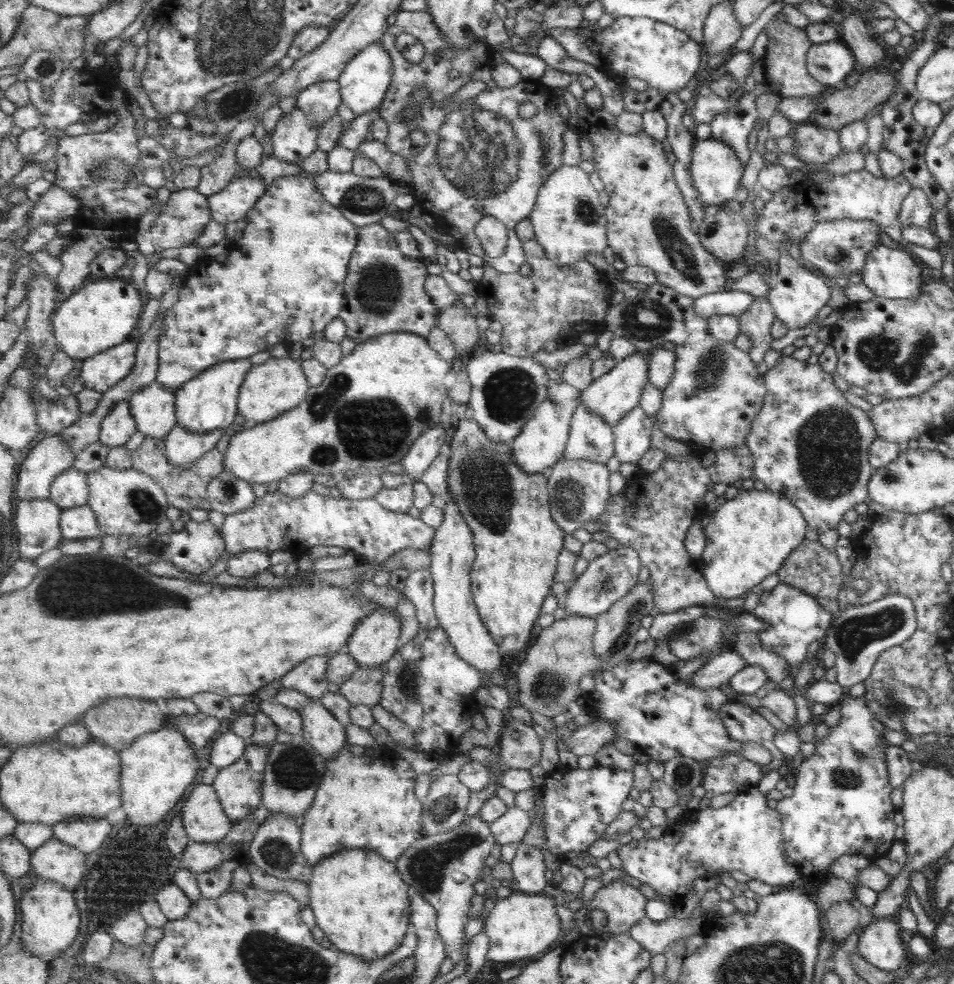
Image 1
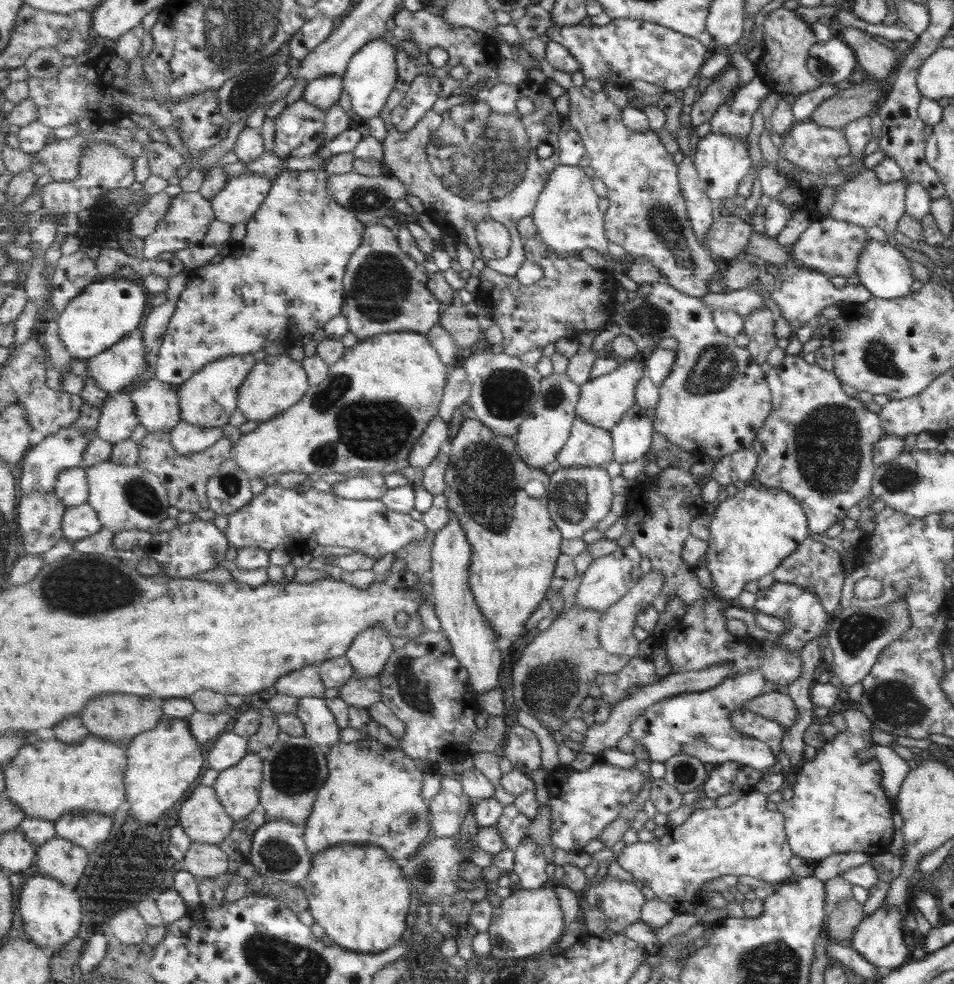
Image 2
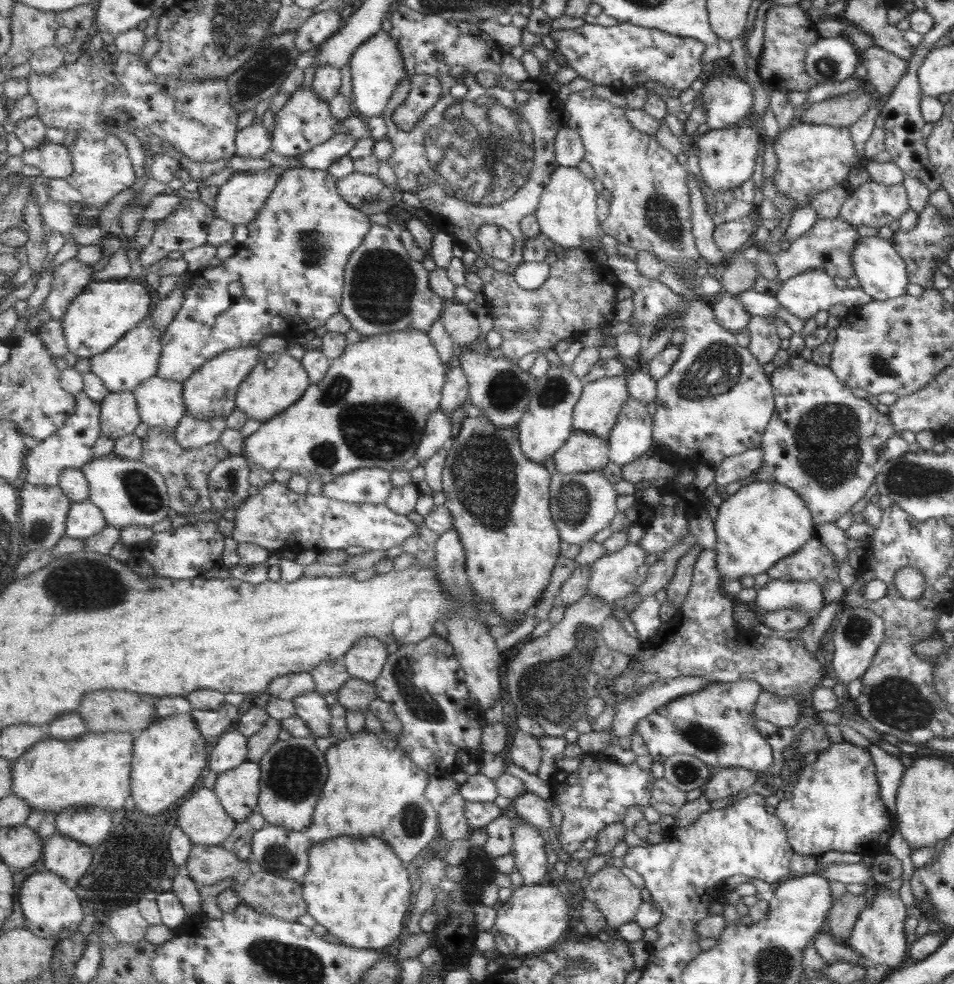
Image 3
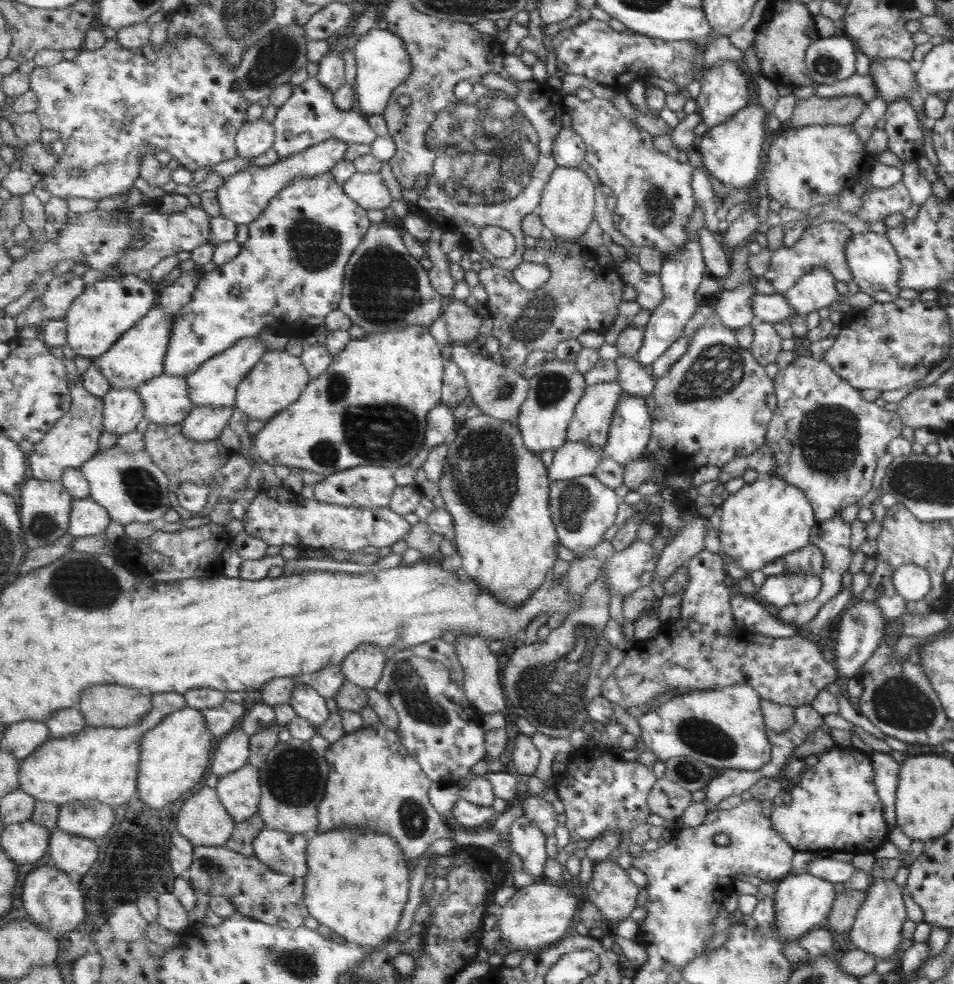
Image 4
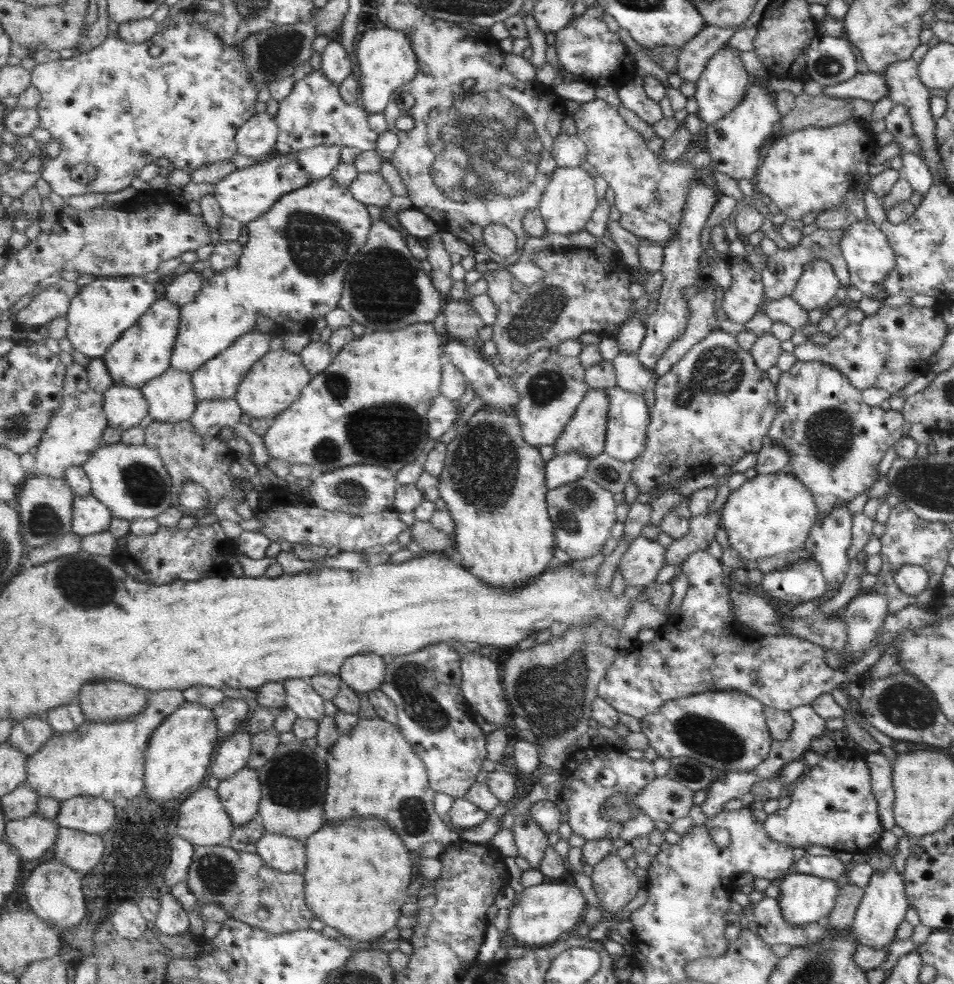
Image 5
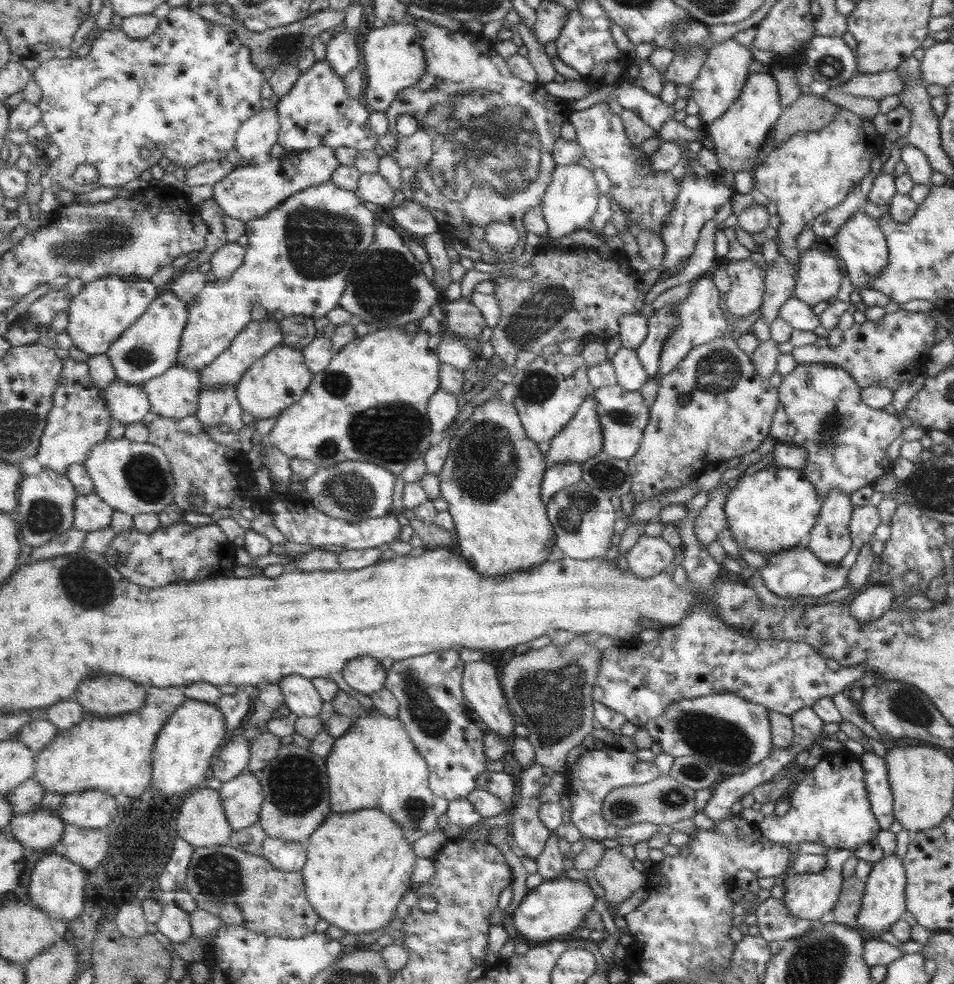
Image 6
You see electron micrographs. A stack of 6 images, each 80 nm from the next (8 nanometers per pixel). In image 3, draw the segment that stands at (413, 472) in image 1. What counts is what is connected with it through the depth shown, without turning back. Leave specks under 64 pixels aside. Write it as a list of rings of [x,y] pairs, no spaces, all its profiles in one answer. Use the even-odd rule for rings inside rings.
[[[441,409],[432,412],[428,418],[424,438],[419,443],[417,452],[417,456],[420,458],[419,461],[424,464],[426,460],[435,456],[445,446],[445,442],[452,438],[453,434],[451,432],[453,432],[453,424],[451,424],[449,415]]]

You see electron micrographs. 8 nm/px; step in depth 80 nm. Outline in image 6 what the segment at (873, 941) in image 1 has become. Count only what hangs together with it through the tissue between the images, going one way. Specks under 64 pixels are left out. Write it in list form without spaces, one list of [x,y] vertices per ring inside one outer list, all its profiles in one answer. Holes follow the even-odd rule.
[[[893,853],[881,858],[879,862],[875,862],[871,866],[864,882],[864,893],[856,916],[856,927],[867,931],[867,934],[871,936],[870,939],[881,931],[888,931],[889,925],[902,918],[903,912],[906,910],[904,895],[906,878],[900,860],[895,858]]]

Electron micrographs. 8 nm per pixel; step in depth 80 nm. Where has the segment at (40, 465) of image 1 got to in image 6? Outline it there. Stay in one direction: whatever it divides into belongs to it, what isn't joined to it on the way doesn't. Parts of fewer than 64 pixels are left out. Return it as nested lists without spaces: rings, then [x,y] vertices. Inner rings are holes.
[[[73,358],[63,361],[61,380],[54,394],[54,407],[49,413],[36,460],[44,469],[52,468],[66,475],[73,463],[84,464],[92,448],[108,439],[113,418],[104,393],[92,383],[88,363]]]

